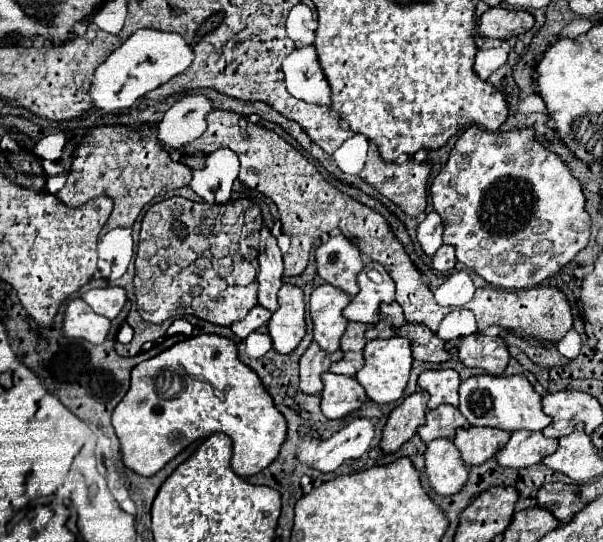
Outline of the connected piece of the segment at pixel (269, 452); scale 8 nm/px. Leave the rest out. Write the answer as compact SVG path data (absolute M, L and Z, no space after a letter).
M220 335L190 337L136 365L132 369L128 395L124 395L112 413L112 425L120 439L124 465L144 477L160 471L172 457L176 457L196 439L208 437L216 431L226 433L232 439L232 471L240 477L250 477L276 459L286 437L286 419L274 407L272 397L266 393L262 381L238 359L236 343Z

